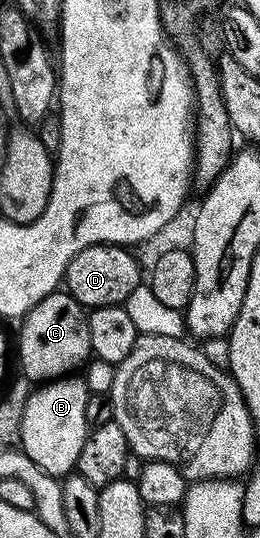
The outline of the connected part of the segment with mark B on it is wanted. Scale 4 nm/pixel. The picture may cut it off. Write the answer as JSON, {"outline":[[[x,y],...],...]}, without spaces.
{"outline":[[[63,377],[46,382],[30,392],[20,427],[20,448],[33,463],[56,477],[68,476],[77,465],[88,437],[85,419],[90,392],[82,378]]]}

